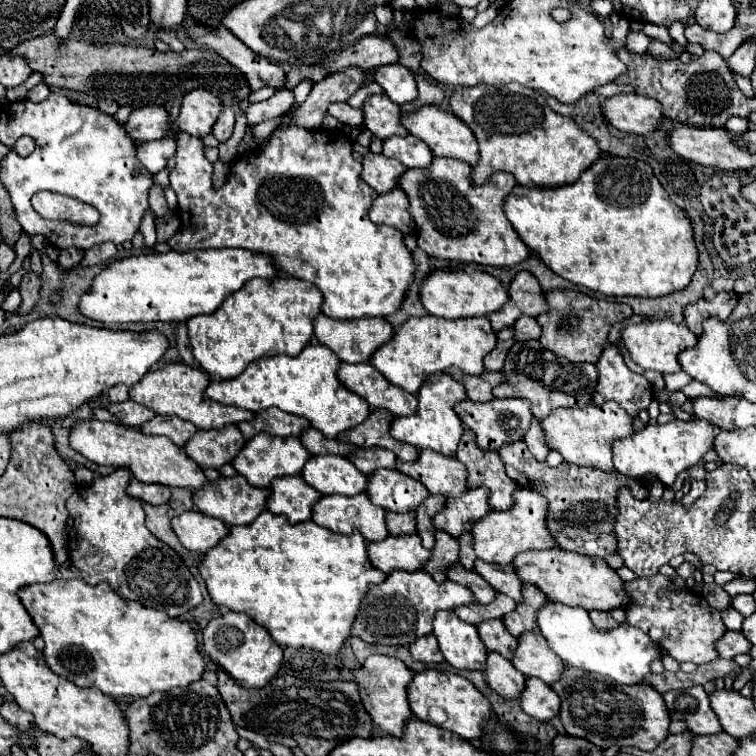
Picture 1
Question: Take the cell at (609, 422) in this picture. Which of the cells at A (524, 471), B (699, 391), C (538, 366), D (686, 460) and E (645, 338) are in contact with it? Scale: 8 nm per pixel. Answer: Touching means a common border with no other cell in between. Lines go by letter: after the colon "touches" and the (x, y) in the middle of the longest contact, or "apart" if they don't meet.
A: touches (590, 466)
B: apart
C: touches (566, 406)
D: touches (612, 450)
E: apart

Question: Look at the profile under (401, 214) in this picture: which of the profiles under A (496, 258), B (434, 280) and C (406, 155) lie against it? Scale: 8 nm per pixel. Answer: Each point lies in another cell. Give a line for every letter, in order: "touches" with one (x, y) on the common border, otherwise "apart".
A: touches (408, 206)
B: apart
C: apart

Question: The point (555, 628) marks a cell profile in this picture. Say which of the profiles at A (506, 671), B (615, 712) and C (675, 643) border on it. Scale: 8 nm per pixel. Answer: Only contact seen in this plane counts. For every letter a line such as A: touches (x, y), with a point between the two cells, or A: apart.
A: apart
B: touches (603, 675)
C: touches (648, 636)

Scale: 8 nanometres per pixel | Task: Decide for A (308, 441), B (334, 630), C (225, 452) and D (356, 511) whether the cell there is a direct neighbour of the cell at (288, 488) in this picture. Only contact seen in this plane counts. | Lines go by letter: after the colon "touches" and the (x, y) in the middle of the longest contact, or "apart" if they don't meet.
A: apart
B: touches (287, 517)
C: apart
D: touches (314, 506)

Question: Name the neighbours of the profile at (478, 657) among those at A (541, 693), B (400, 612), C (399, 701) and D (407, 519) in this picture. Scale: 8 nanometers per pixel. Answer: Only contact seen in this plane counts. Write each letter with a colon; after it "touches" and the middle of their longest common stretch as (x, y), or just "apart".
A: apart
B: touches (436, 614)
C: apart
D: apart

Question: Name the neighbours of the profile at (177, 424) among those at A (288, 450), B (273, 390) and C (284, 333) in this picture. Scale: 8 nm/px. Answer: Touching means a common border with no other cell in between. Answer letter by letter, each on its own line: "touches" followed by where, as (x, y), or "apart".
A: apart
B: apart
C: apart

